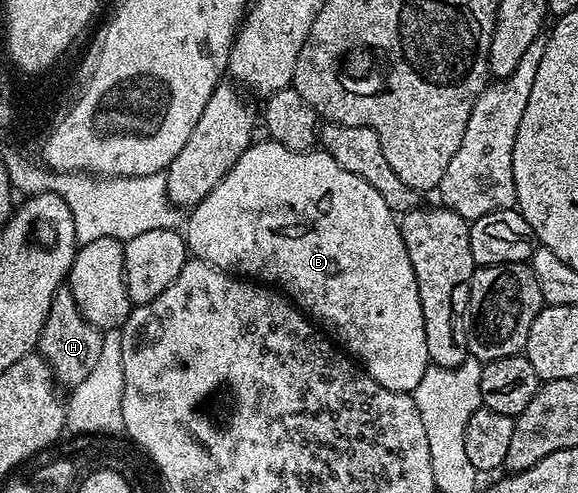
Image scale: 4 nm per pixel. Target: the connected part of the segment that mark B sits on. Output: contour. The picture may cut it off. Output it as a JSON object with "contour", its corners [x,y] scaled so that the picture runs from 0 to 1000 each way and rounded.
{"contour":[[[465,284],[434,292],[415,316],[415,325],[408,325],[394,357],[388,357],[388,365],[381,365],[381,373],[374,373],[374,381],[367,381],[367,389],[360,389],[360,398],[353,398],[353,406],[346,406],[327,434],[318,450],[318,481],[324,509],[334,521],[363,531],[374,546],[388,548],[394,556],[417,560],[426,568],[445,568],[469,584],[479,584],[552,663],[564,665],[564,659],[571,659],[578,667],[576,684],[597,704],[604,724],[616,730],[618,740],[625,742],[644,771],[664,779],[664,787],[709,799],[723,785],[727,771],[734,771],[734,755],[747,736],[740,722],[740,690],[734,690],[734,633],[727,617],[727,592],[720,584],[713,527],[706,527],[683,428],[675,426],[671,414],[664,414],[664,398],[657,398],[657,389],[651,389],[651,381],[644,381],[637,365],[602,349],[602,341],[588,341],[588,333],[581,333],[581,325],[574,325],[574,316],[567,316],[555,300],[531,306],[500,304],[484,290]]]}

